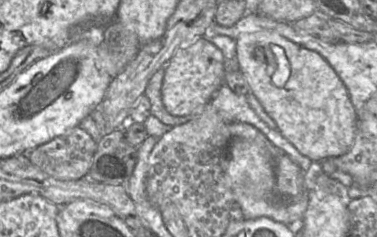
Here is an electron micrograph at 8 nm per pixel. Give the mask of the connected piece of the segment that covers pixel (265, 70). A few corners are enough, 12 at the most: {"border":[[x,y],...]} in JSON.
{"border":[[239,36],[251,93],[302,155],[350,150],[358,114],[319,53]]}

